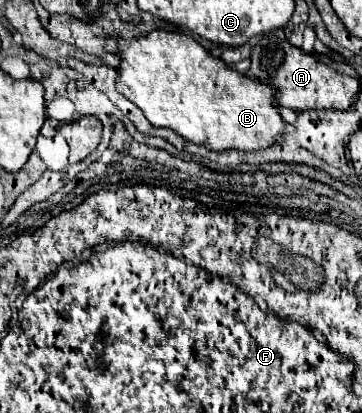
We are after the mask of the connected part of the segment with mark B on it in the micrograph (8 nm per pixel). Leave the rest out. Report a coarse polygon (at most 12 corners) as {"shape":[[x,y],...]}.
{"shape":[[191,36],[115,38],[115,88],[209,150],[281,136],[275,90]]}

